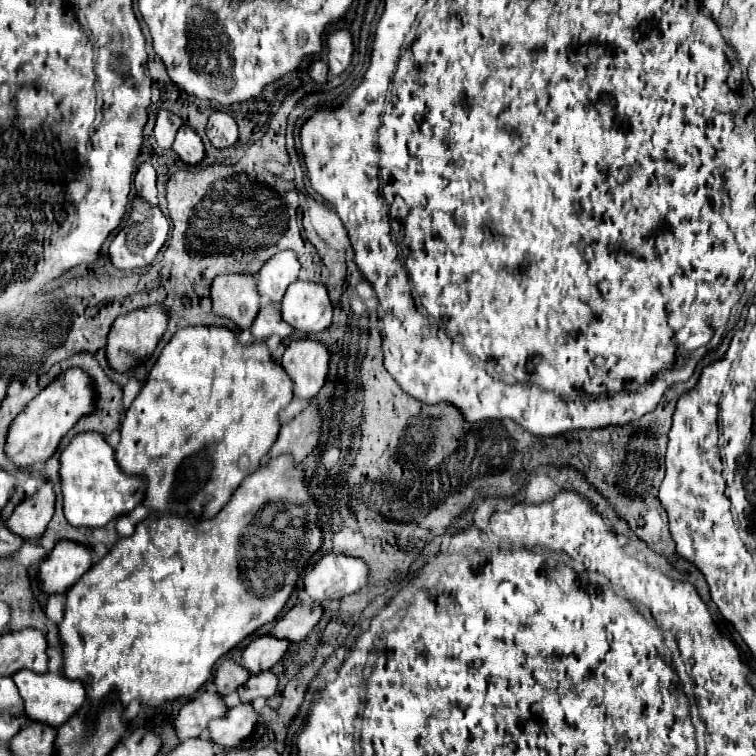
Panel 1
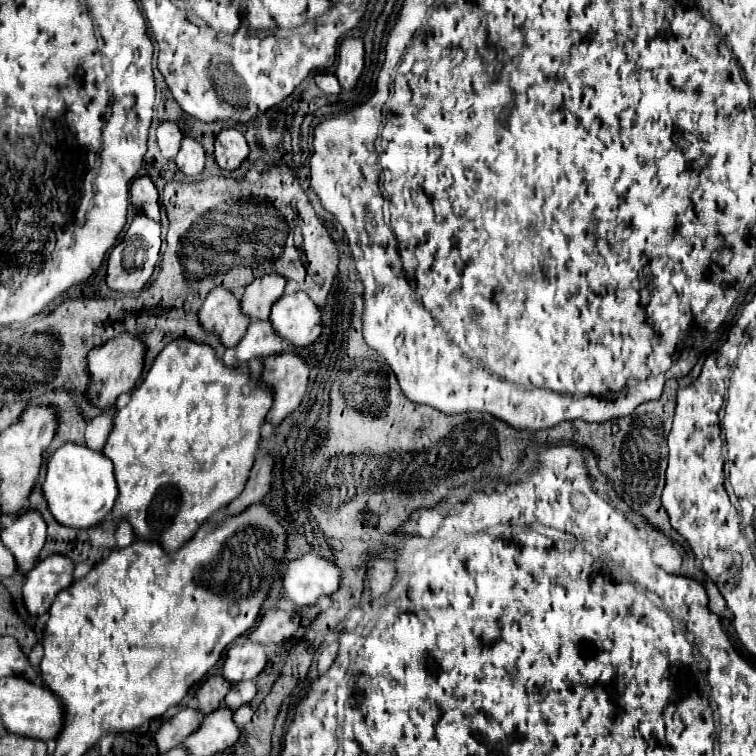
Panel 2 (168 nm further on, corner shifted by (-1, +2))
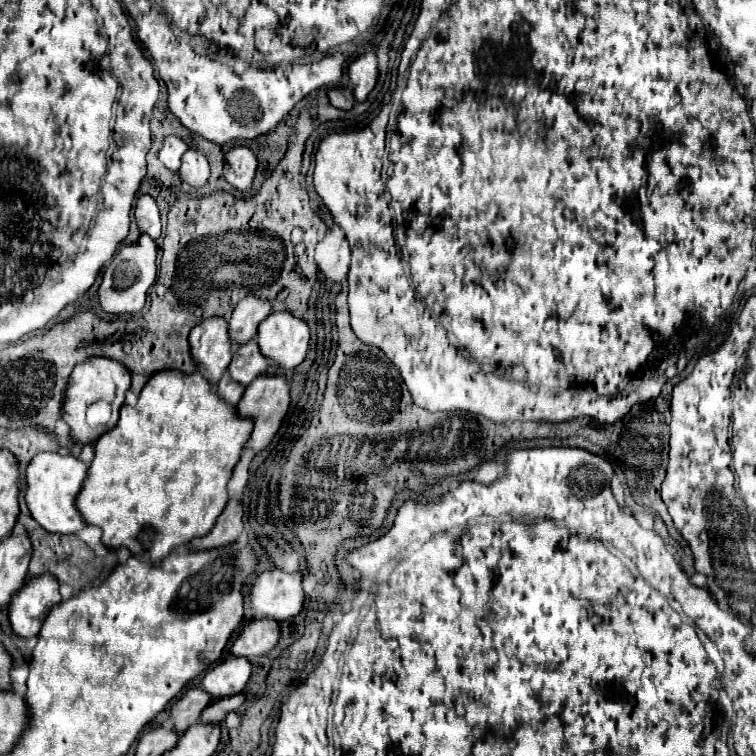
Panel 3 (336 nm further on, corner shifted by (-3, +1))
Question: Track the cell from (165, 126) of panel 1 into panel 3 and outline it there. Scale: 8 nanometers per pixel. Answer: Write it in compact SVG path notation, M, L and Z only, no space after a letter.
M166 136L164 138L164 144L162 144L162 150L160 150L160 160L162 160L162 164L168 168L168 170L172 170L172 172L178 172L178 168L180 168L180 158L182 158L182 154L188 150L188 146L180 140L180 138L176 138L176 136Z

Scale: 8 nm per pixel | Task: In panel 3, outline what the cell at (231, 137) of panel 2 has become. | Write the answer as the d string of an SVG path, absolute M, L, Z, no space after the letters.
M236 146L224 156L224 178L240 192L252 188L252 180L258 170L258 160L250 148Z

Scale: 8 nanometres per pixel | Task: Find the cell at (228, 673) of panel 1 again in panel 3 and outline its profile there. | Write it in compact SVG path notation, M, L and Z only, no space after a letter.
M188 688L172 706L170 710L170 720L172 728L182 734L188 726L200 722L202 710L210 704L212 696L206 694L202 688Z

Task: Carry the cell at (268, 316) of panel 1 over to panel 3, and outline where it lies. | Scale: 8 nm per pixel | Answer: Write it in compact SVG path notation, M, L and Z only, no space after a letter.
M252 340L252 342L246 342L244 346L238 346L228 366L228 372L234 382L248 386L256 376L266 372L266 368L268 368L268 358L260 354L256 340Z

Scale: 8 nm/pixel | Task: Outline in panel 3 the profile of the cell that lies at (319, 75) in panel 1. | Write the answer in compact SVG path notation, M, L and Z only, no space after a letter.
M332 88L328 92L328 98L330 98L330 104L340 110L352 110L352 106L356 102L352 90L348 90L348 88Z

